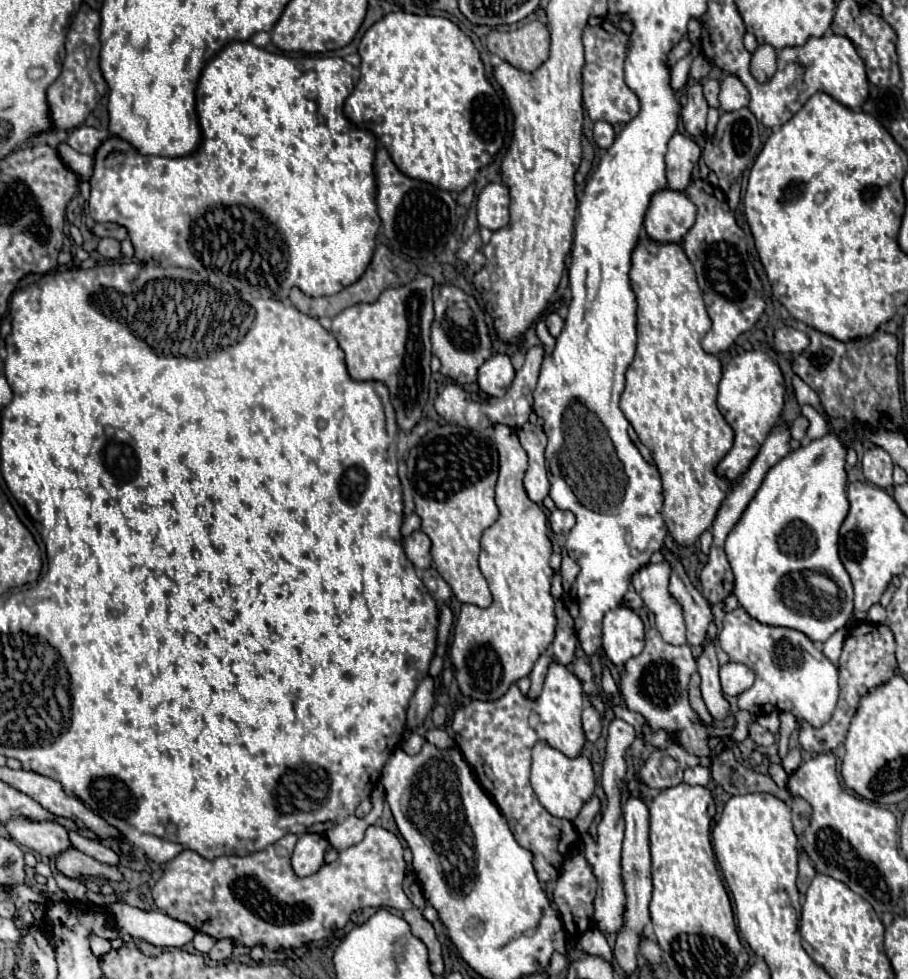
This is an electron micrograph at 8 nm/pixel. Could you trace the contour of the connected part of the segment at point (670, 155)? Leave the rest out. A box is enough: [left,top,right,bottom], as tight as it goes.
[666,133,700,191]

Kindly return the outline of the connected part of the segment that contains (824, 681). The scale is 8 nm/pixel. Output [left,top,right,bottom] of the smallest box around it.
[718,607,838,727]

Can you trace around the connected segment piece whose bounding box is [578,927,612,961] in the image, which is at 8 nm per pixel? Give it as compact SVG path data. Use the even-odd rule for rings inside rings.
M598 927L588 929L580 939L578 939L578 949L584 949L586 953L596 953L604 957L606 961L612 961L612 949L606 943L606 937L600 933Z

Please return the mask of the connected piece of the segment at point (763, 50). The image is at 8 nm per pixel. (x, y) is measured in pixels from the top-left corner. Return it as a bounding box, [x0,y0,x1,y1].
[752,45,776,83]

